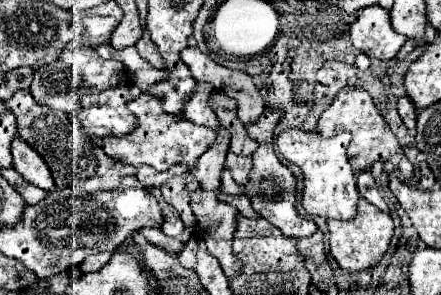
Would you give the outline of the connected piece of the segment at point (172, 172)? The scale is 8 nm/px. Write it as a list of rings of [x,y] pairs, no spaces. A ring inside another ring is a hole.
[[[142,165],[140,169],[138,169],[138,181],[142,183],[142,187],[146,187],[158,201],[160,201],[160,185],[166,181],[166,179],[170,179],[170,177],[176,177],[176,175],[182,175],[184,171],[188,171],[188,167],[186,165],[176,165],[176,167],[170,167],[168,171],[162,171],[162,173],[156,173],[156,169],[154,167],[146,167],[146,165]]]

